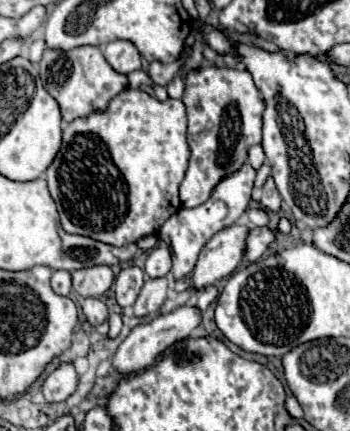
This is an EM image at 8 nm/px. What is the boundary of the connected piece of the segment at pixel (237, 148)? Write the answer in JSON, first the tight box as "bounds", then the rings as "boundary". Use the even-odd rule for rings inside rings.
{"bounds":[180,67,264,207],"boundary":[[[200,67],[192,69],[186,75],[186,91],[182,97],[188,113],[188,145],[190,145],[190,165],[186,177],[180,185],[180,199],[182,207],[198,207],[210,199],[214,185],[236,173],[248,159],[248,149],[262,141],[262,111],[264,101],[258,89],[252,83],[252,77],[246,69],[232,69],[232,67]]]}

